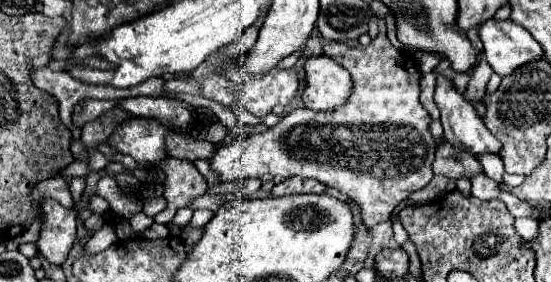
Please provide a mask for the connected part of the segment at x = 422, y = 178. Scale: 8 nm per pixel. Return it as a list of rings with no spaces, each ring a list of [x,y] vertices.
[[[380,30],[380,34],[378,34],[368,46],[352,46],[352,48],[348,48],[346,44],[330,42],[330,44],[324,46],[324,54],[330,56],[330,58],[334,58],[336,62],[340,62],[340,64],[352,74],[352,80],[354,80],[354,92],[352,92],[352,96],[350,96],[350,100],[348,100],[346,106],[342,106],[342,108],[338,108],[338,110],[330,110],[330,112],[314,112],[314,110],[306,110],[306,108],[292,110],[292,112],[288,112],[288,114],[286,114],[274,128],[270,128],[268,132],[264,132],[264,134],[252,134],[252,136],[246,136],[246,138],[236,140],[236,142],[232,142],[232,144],[228,144],[228,146],[220,146],[220,148],[216,150],[216,154],[210,158],[210,166],[220,174],[220,178],[222,178],[224,182],[226,182],[226,180],[258,178],[258,176],[262,176],[262,174],[280,176],[280,178],[302,176],[302,178],[314,178],[314,180],[320,180],[320,182],[324,182],[324,184],[328,184],[328,186],[338,188],[338,190],[344,192],[352,202],[356,202],[356,204],[360,206],[360,210],[362,210],[362,218],[364,218],[364,222],[372,228],[372,226],[376,226],[376,224],[380,224],[380,222],[390,220],[392,210],[394,210],[400,202],[404,202],[414,190],[424,188],[424,186],[432,180],[432,176],[434,176],[434,174],[432,174],[432,162],[434,162],[434,150],[436,150],[436,144],[434,144],[434,138],[432,138],[430,128],[428,128],[428,124],[430,124],[430,114],[422,108],[422,104],[420,104],[420,100],[418,100],[418,96],[420,96],[420,76],[422,76],[422,74],[420,74],[420,70],[418,70],[418,66],[416,66],[414,56],[396,50],[396,48],[390,44],[390,40],[386,38],[384,30]]]

